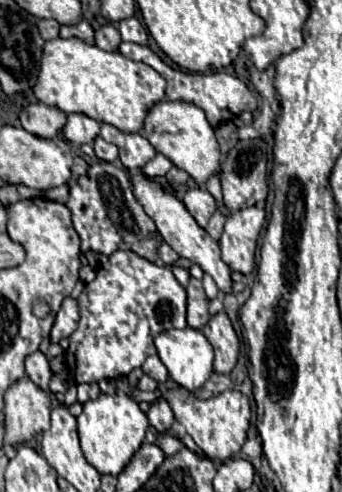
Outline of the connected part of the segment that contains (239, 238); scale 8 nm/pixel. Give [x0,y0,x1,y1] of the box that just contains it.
[219,207,265,275]

